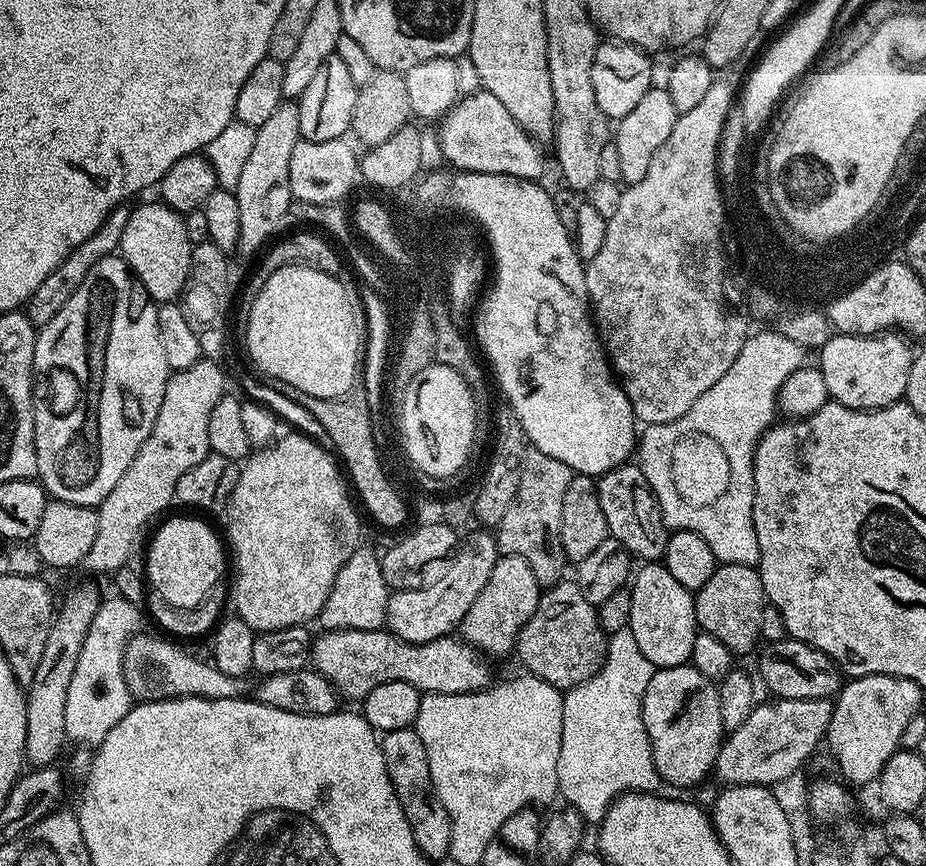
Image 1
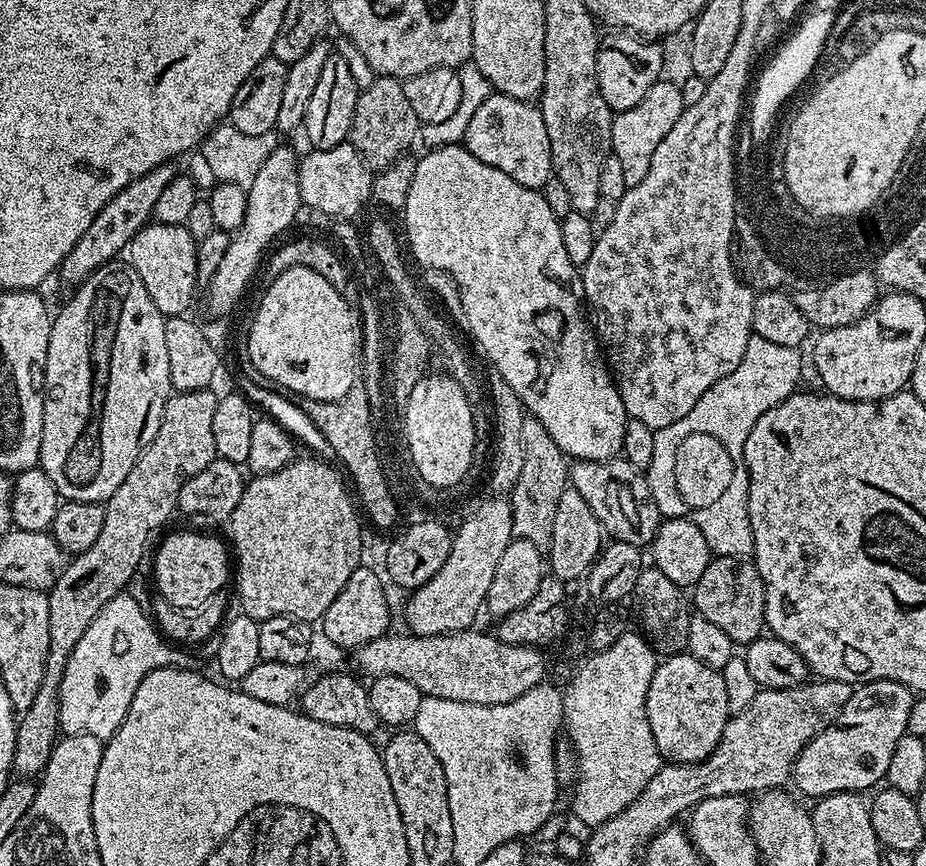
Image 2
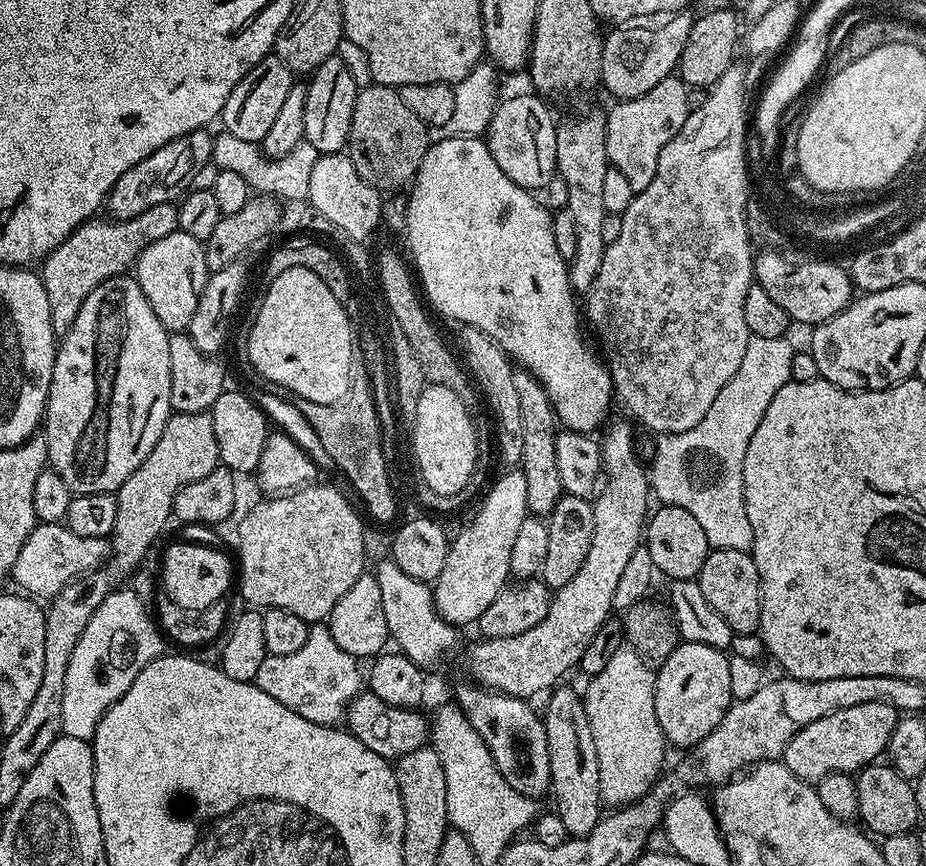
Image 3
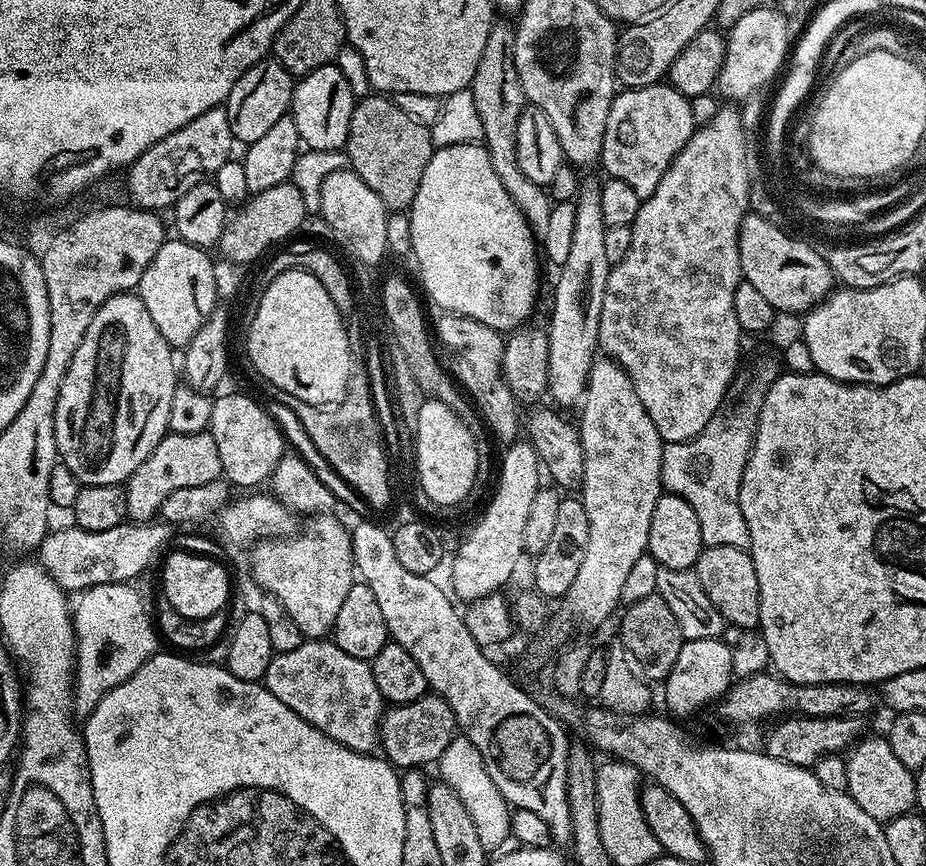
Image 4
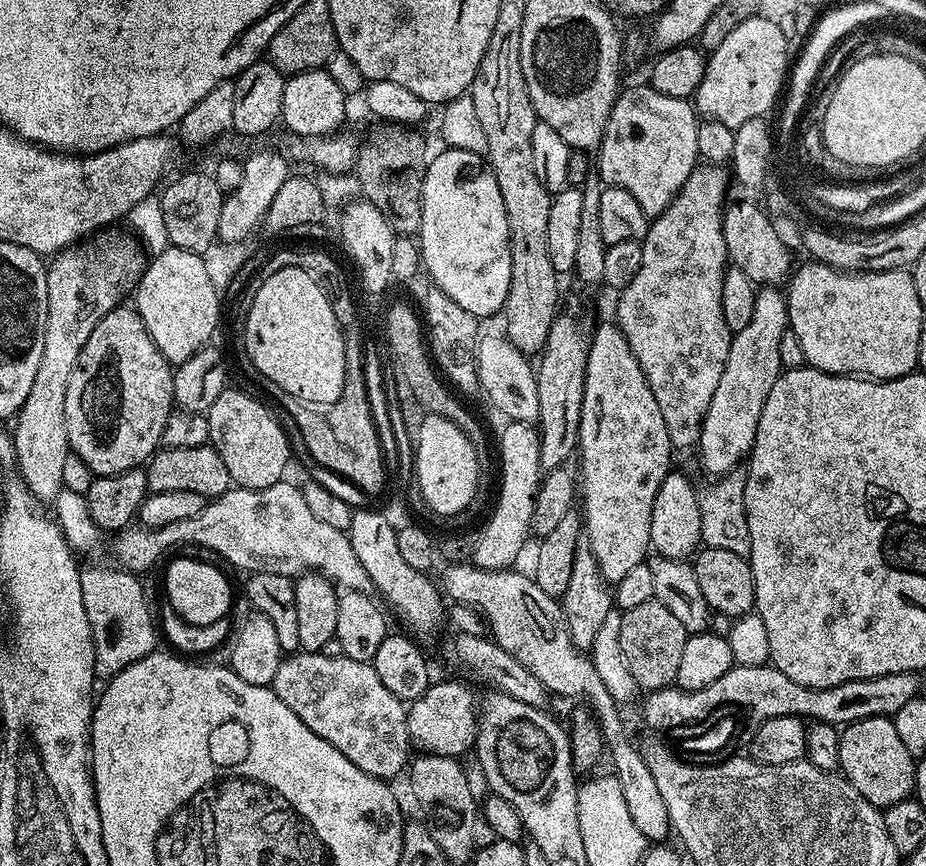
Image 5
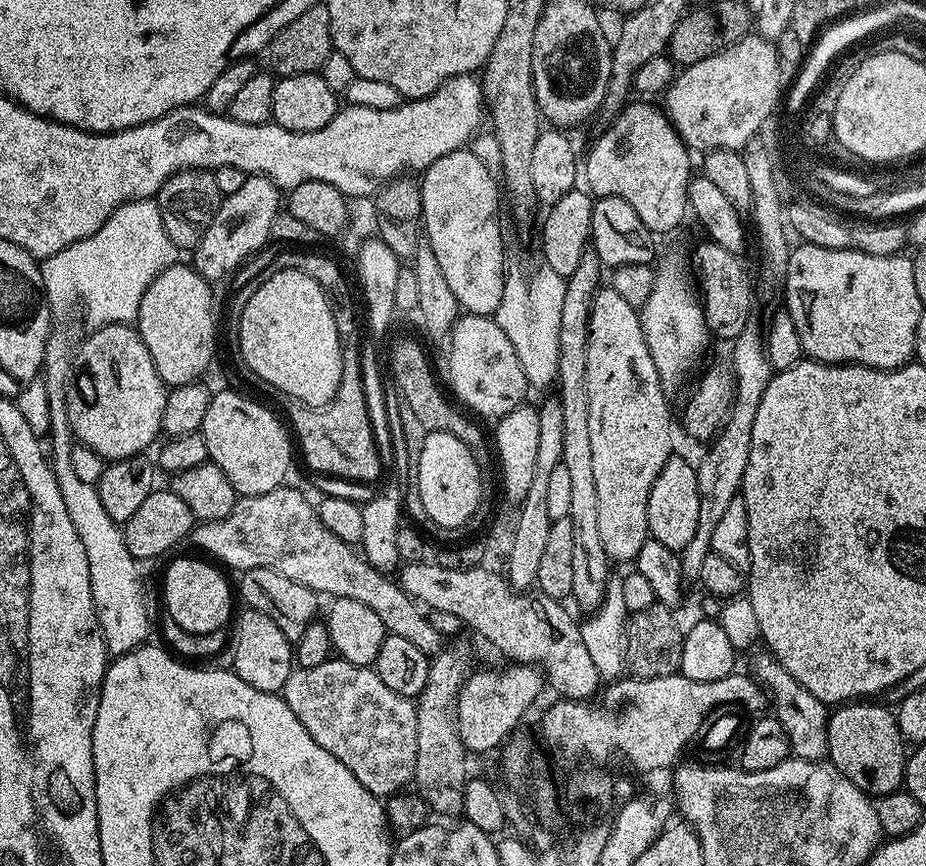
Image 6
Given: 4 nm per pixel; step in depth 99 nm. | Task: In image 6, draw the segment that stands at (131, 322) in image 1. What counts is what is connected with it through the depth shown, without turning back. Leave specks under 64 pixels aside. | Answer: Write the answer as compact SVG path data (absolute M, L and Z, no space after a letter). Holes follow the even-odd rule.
M106 324L102 328L89 331L83 337L82 343L75 353L74 364L78 371L71 377L70 383L67 385L66 406L68 407L68 421L72 427L73 437L79 443L90 446L90 450L97 452L106 462L124 460L127 456L139 456L145 450L148 450L144 448L150 447L152 443L154 443L153 445L157 443L156 435L159 437L162 432L162 410L166 410L166 398L168 397L169 389L162 382L162 378L154 366L154 358L150 358L150 350L146 350L146 342L142 342L139 331L132 324Z

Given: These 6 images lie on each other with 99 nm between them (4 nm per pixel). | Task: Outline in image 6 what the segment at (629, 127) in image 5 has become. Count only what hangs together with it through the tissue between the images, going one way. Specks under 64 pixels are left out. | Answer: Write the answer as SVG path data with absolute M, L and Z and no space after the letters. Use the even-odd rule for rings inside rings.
M629 102L611 125L600 132L601 136L592 144L588 157L582 160L582 180L587 191L593 197L613 196L623 198L632 207L638 218L646 222L646 226L654 234L672 232L684 220L684 215L689 215L688 183L692 181L694 169L690 149L684 139L676 132L676 127L668 118L668 113L663 107L652 102Z

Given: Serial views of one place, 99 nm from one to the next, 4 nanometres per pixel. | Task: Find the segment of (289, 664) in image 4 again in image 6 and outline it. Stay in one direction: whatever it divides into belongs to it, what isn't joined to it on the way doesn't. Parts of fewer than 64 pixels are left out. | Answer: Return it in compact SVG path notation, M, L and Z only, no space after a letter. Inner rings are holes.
M330 658L322 662L322 666L293 667L290 678L284 683L282 699L290 710L294 710L298 722L306 726L310 738L314 738L322 750L330 750L330 754L334 754L334 758L338 758L370 794L387 798L413 783L414 758L418 758L416 705L409 697L394 694L371 667L354 666L339 658Z

